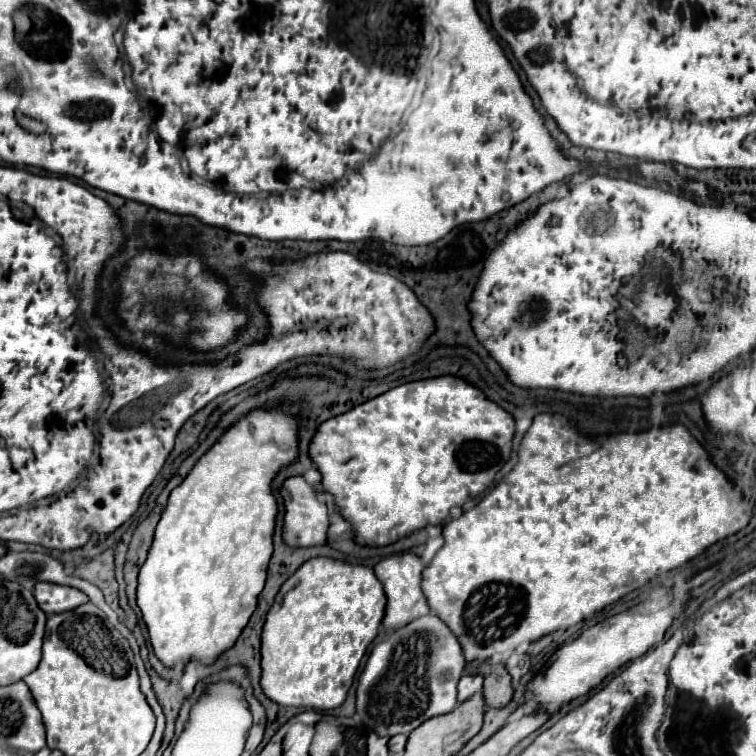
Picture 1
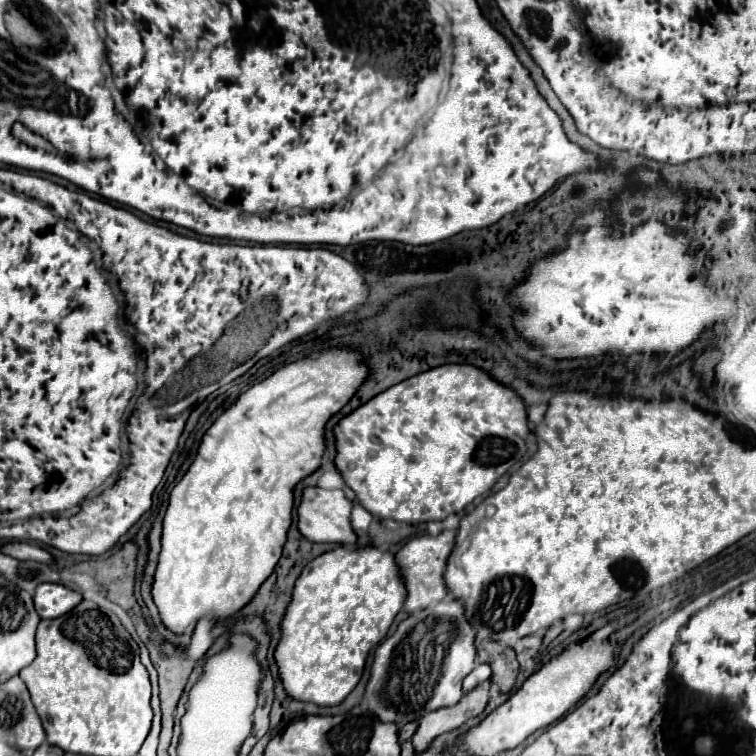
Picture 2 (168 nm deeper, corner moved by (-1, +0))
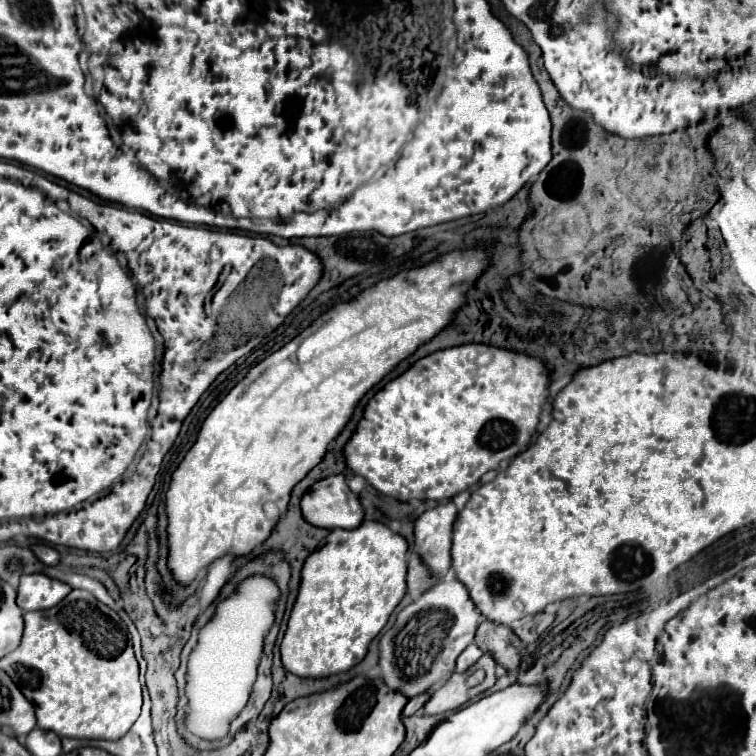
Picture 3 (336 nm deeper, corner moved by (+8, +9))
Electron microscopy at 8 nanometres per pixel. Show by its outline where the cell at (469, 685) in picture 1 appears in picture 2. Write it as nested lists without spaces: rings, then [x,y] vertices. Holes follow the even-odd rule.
[[[478,664],[478,666],[464,678],[464,684],[462,684],[464,692],[470,692],[474,686],[478,686],[478,684],[484,682],[484,680],[488,680],[490,674],[492,674],[492,670],[490,670],[488,664]]]

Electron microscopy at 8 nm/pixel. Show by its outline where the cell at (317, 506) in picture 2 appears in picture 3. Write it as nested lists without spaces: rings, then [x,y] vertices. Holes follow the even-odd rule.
[[[343,475],[313,483],[301,499],[301,513],[305,521],[321,529],[355,529],[363,521],[359,499],[347,487]]]

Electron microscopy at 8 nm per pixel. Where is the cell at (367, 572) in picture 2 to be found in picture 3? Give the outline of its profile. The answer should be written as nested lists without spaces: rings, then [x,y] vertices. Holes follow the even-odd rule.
[[[363,521],[357,529],[333,529],[325,541],[305,559],[295,605],[291,609],[285,637],[281,641],[281,661],[285,669],[303,679],[323,679],[355,667],[367,653],[373,637],[385,627],[391,611],[405,595],[407,541],[389,531],[383,523]]]

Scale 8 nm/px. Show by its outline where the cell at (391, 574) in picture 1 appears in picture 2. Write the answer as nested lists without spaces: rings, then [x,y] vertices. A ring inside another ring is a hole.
[[[444,530],[436,536],[426,534],[426,536],[418,536],[412,538],[398,554],[396,560],[402,566],[402,576],[406,580],[406,588],[408,588],[408,598],[404,602],[404,610],[414,614],[420,612],[432,604],[438,604],[440,600],[444,600],[448,596],[448,588],[444,582],[444,570],[446,570],[446,562],[448,556],[454,548],[456,542],[456,530]]]

